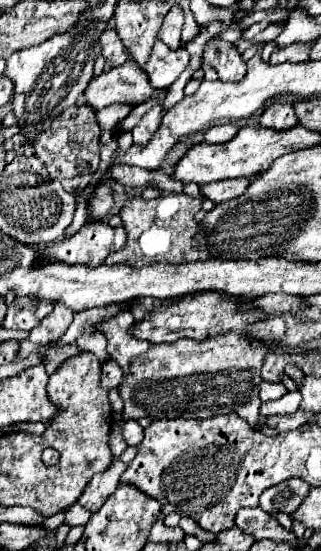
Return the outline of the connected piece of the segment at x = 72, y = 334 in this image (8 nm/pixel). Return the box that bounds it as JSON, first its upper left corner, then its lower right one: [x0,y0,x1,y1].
[59,303,129,345]

